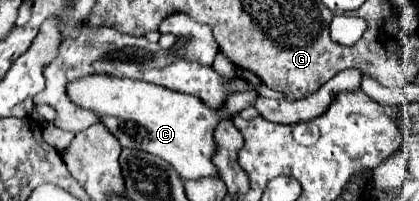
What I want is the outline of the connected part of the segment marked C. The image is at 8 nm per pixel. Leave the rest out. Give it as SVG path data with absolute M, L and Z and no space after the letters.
M90 75L80 77L78 81L70 81L66 93L78 107L98 113L100 123L114 137L118 137L122 147L142 149L162 157L180 173L182 179L218 177L218 171L210 161L216 149L212 131L224 115L202 105L198 97L174 93L152 83L118 79L110 75Z

